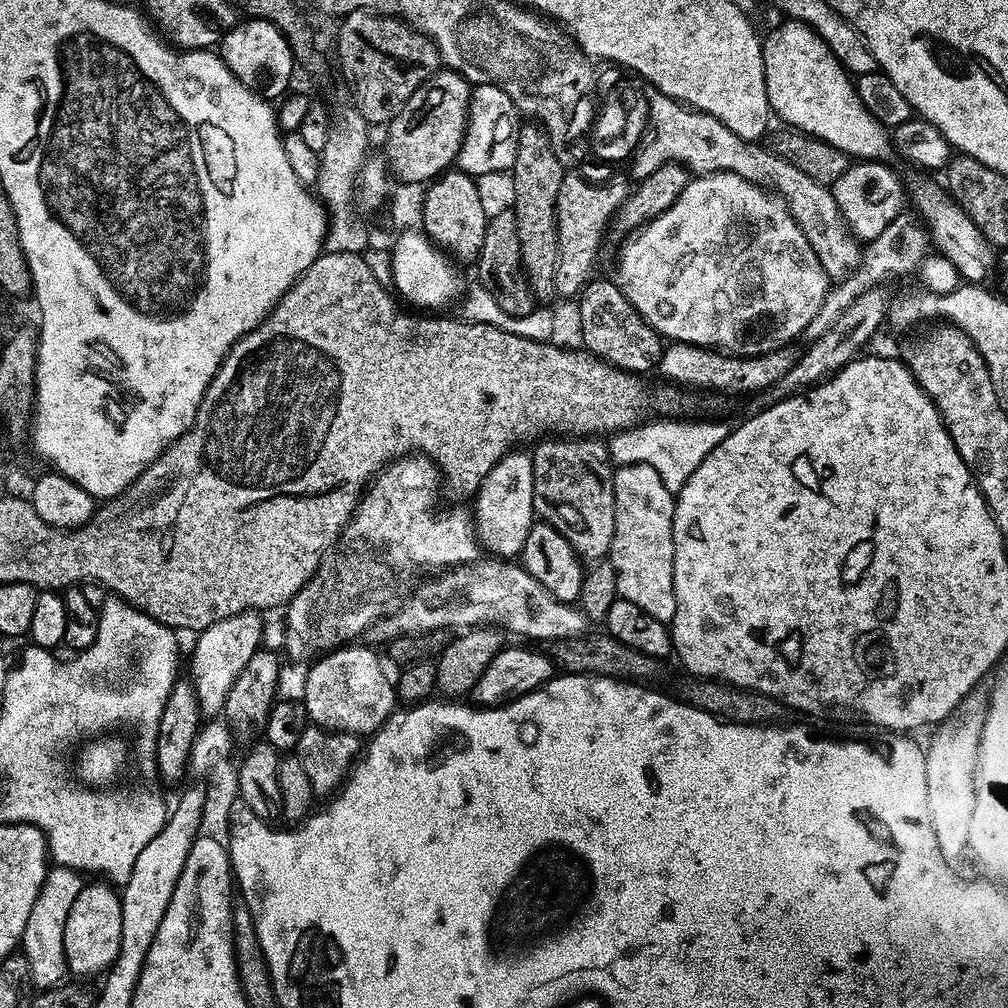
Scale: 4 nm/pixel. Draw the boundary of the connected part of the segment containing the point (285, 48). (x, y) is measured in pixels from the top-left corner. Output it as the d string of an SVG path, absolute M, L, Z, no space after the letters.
M252 18L241 28L225 35L222 40L222 59L229 70L236 75L247 88L265 97L280 96L292 84L292 75L298 72L296 57L288 45L288 39L278 31L269 20Z

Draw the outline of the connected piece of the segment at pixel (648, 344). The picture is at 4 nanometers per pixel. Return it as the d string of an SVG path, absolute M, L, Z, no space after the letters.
M593 279L585 284L583 292L579 293L580 300L580 336L584 339L583 347L597 360L621 368L624 372L633 374L645 374L657 367L664 356L665 341L660 333L652 329L648 323L638 314L638 310L629 302L628 296L622 294L622 290L611 279Z

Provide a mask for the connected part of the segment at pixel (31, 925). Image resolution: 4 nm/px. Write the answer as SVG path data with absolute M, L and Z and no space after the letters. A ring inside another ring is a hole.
M56 870L49 875L45 882L44 892L38 898L38 902L34 902L34 911L30 914L30 922L26 922L22 955L30 962L33 985L41 993L61 987L69 975L65 942L66 922L70 916L71 907L74 906L78 896L82 894L85 885L81 873Z

